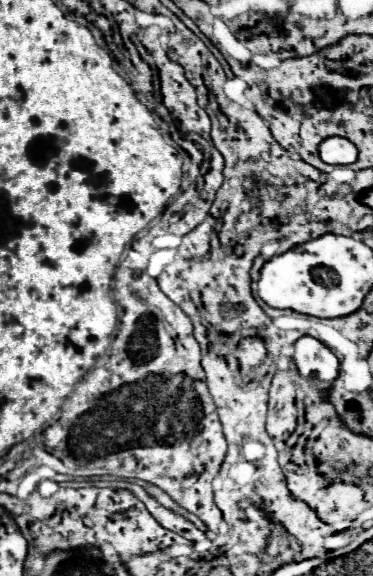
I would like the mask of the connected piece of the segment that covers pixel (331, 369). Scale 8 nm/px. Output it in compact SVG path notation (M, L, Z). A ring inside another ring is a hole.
M302 336L294 344L294 362L302 376L312 376L324 382L332 382L338 376L340 362L320 340Z

